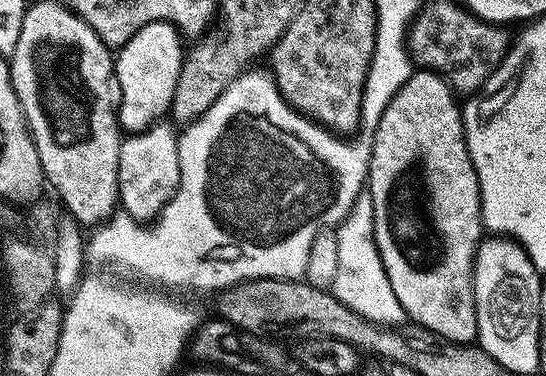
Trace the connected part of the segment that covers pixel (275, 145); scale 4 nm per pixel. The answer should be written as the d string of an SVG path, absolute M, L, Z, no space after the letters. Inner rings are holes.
M245 72L235 84L202 116L197 122L183 131L180 141L181 184L172 201L165 207L151 224L141 224L125 212L120 212L111 220L103 223L95 231L96 234L87 243L87 261L93 266L117 266L120 270L129 270L136 278L144 282L157 282L160 286L177 286L180 290L201 290L204 294L212 294L215 290L227 291L242 282L255 282L258 278L277 278L294 282L303 279L310 264L310 248L314 248L314 240L324 229L341 227L351 216L360 195L365 193L368 181L368 166L372 163L372 144L366 137L355 140L341 140L331 130L315 123L311 118L299 114L292 105L280 95L280 88L271 73L252 74Z

